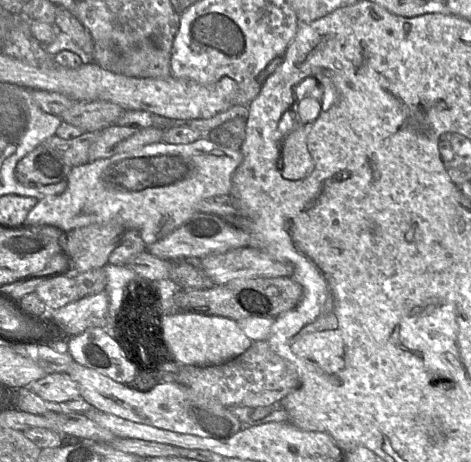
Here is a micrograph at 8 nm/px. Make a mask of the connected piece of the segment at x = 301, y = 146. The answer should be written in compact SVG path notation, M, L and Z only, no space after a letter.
M303 124L284 139L278 167L285 179L300 180L313 171L314 162L308 150L307 137L307 127Z

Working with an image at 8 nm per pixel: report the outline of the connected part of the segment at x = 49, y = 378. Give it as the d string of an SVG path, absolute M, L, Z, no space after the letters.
M66 372L48 373L24 388L50 402L62 403L80 397L80 385Z

